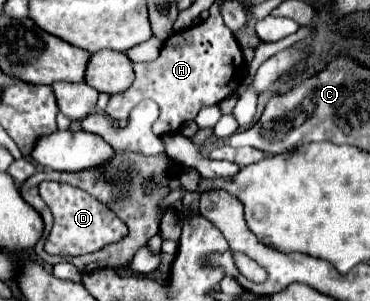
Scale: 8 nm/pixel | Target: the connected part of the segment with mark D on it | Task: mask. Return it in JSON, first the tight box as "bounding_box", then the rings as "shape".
{"bounding_box":[39,181,127,255],"shape":[[[41,181],[39,195],[47,203],[53,213],[53,229],[45,241],[45,249],[53,255],[85,255],[101,249],[107,243],[123,239],[127,235],[125,223],[101,201],[77,189],[73,185],[57,183],[57,181]]]}

